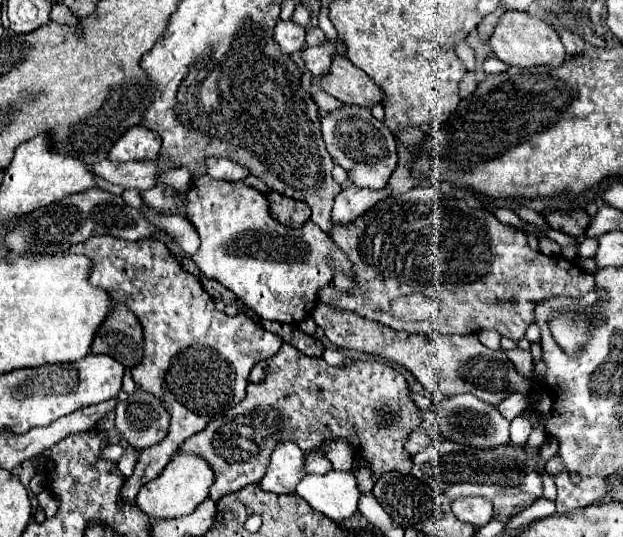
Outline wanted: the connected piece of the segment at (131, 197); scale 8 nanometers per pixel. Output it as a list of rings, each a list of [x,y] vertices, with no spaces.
[[[136,189],[125,190],[122,193],[122,197],[124,197],[124,201],[128,203],[128,205],[132,205],[132,207],[136,207],[136,209],[146,209],[148,205],[144,203],[144,199],[140,199],[140,191]]]

